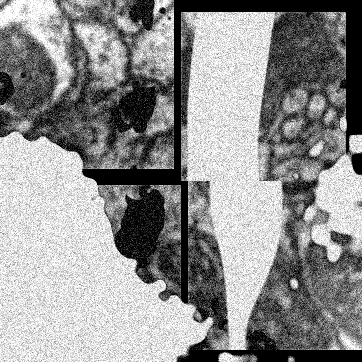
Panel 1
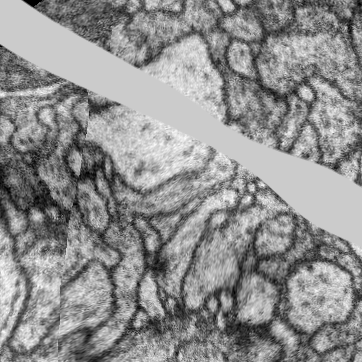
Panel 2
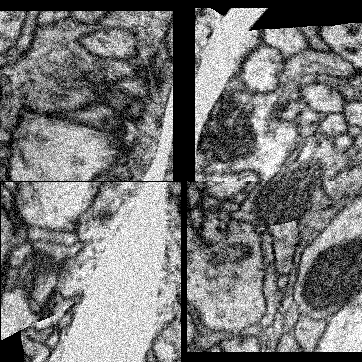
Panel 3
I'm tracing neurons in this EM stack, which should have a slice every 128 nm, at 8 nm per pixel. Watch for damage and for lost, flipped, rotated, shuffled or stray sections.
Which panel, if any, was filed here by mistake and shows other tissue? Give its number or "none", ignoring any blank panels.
2

